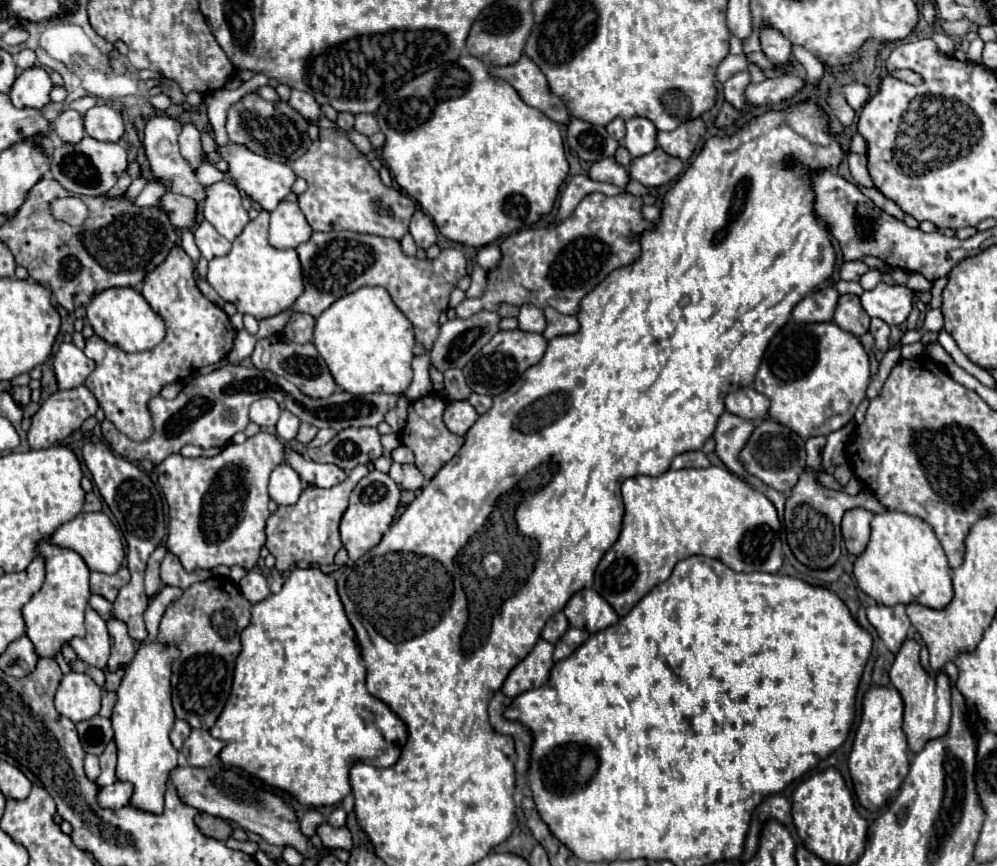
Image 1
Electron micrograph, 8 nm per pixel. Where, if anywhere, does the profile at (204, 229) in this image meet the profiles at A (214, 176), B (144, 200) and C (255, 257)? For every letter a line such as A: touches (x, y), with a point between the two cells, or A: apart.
A: apart
B: apart
C: touches (223, 255)

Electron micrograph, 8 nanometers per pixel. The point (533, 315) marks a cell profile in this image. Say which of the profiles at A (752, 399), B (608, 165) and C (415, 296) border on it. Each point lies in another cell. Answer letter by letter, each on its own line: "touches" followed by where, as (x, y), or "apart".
A: apart
B: apart
C: apart

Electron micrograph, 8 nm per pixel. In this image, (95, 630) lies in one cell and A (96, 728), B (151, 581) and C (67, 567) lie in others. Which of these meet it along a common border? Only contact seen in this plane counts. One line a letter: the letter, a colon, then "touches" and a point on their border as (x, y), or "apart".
A: apart
B: apart
C: touches (84, 627)

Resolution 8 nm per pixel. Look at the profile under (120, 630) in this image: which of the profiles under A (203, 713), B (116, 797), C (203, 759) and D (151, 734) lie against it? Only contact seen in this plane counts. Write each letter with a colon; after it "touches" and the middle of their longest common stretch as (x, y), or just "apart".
A: apart
B: apart
C: apart
D: touches (132, 656)

